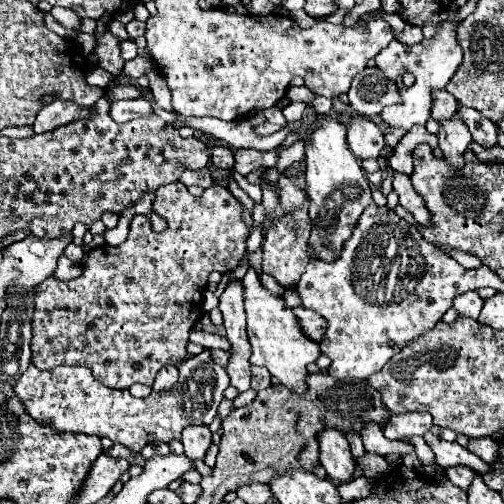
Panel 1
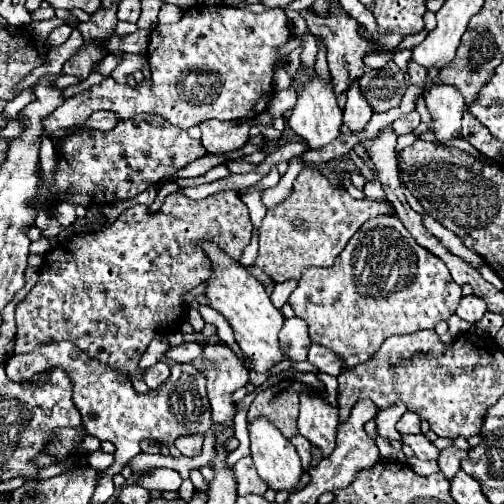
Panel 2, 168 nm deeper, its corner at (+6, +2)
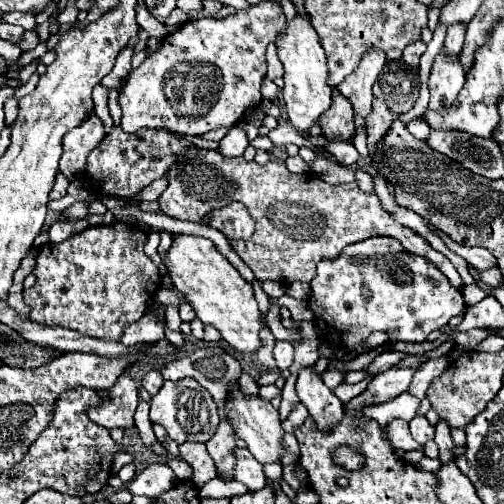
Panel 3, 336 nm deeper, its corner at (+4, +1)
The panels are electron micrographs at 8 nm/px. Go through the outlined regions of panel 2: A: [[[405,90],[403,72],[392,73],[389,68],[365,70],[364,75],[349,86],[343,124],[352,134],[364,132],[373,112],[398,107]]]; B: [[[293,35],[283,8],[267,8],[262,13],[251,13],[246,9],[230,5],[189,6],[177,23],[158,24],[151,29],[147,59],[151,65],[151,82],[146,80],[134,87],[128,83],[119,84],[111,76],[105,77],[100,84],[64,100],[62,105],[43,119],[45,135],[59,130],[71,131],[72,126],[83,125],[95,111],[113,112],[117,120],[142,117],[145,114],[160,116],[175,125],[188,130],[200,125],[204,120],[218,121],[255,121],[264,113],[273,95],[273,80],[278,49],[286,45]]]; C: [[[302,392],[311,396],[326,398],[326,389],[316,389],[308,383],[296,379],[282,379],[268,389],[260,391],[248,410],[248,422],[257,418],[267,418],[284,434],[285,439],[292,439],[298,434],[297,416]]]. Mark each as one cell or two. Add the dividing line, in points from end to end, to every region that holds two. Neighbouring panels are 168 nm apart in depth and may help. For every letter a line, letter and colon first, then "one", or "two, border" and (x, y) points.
A: two, border (357, 81), (361, 94), (373, 111)
B: one
C: one

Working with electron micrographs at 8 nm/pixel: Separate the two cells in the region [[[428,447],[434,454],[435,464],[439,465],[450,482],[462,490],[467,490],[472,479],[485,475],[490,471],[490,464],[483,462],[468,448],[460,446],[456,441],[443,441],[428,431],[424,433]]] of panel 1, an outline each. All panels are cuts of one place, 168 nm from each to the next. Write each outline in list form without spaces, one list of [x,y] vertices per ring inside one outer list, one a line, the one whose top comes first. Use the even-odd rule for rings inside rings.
[[[430,431],[424,433],[423,438],[434,454],[435,464],[439,465],[442,470],[456,465],[465,465],[465,467],[473,469],[479,476],[490,471],[489,463],[483,462],[468,448],[460,446],[456,441],[451,443],[443,441]]]
[[[456,465],[455,467],[443,469],[443,473],[446,474],[446,477],[452,484],[460,487],[462,490],[467,490],[472,479],[476,477],[475,471],[465,467],[465,465]]]

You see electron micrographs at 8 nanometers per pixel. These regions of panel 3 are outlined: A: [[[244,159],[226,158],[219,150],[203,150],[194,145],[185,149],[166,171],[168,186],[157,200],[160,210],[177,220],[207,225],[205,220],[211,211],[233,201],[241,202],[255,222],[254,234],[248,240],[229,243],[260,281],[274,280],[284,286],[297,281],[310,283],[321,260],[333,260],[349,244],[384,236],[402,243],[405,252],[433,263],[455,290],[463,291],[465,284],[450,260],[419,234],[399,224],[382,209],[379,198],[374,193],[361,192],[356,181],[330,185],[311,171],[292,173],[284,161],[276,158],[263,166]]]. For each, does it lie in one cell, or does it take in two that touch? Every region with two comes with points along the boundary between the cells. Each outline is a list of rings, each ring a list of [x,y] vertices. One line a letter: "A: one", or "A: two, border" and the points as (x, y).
A: one

